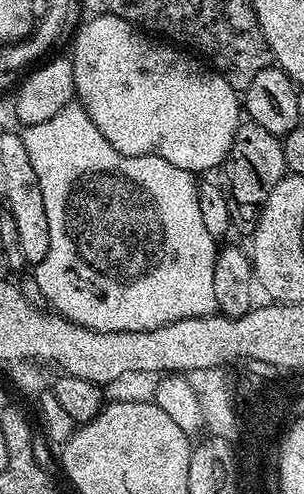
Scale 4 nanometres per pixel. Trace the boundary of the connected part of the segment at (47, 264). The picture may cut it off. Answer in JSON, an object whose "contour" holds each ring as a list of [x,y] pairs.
{"contour":[[[77,102],[64,106],[64,110],[60,110],[56,118],[48,118],[48,122],[23,127],[20,135],[24,150],[28,150],[28,158],[32,158],[36,178],[40,178],[40,194],[44,194],[44,210],[48,213],[48,254],[44,254],[42,261],[33,269],[32,275],[40,286],[47,305],[57,315],[66,317],[74,324],[90,328],[93,332],[151,332],[177,320],[211,315],[217,309],[212,274],[218,248],[216,239],[205,230],[203,215],[200,214],[199,181],[195,173],[180,170],[180,166],[172,166],[172,162],[159,156],[126,156],[116,150],[112,142],[108,142],[108,138],[100,134],[96,122],[92,122],[90,115]]]}

